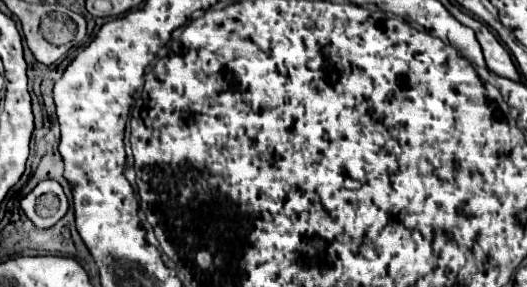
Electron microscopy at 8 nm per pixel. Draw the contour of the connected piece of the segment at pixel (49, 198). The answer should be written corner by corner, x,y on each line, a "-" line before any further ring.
49,179
21,199
21,209
37,229
49,229
67,213
67,199
61,185

